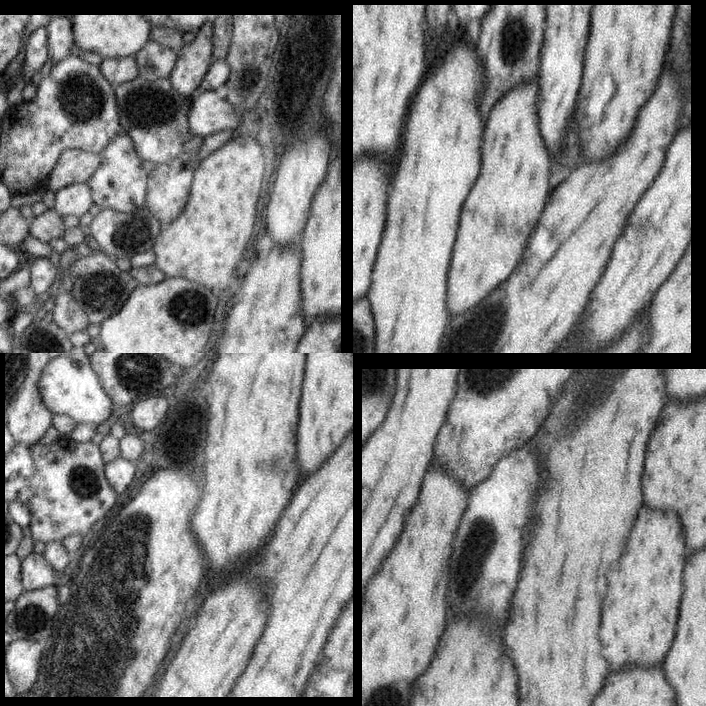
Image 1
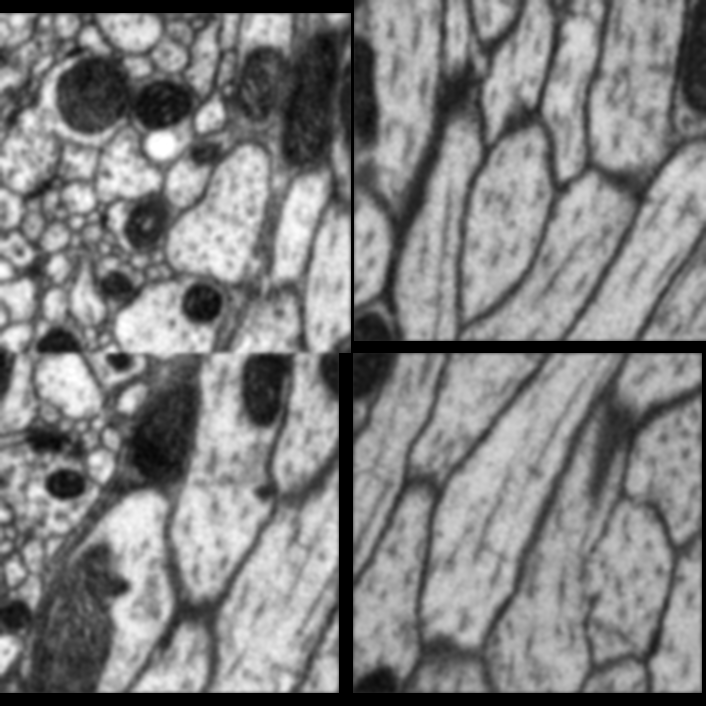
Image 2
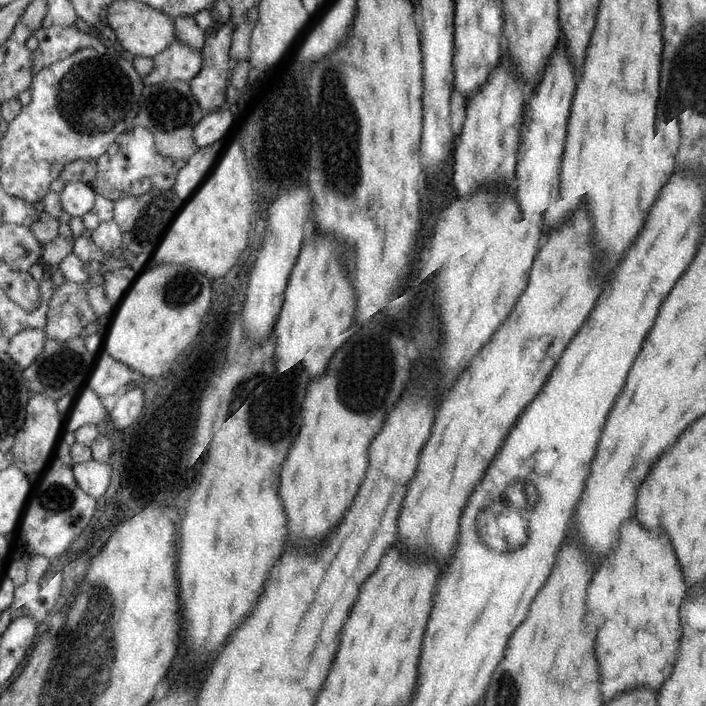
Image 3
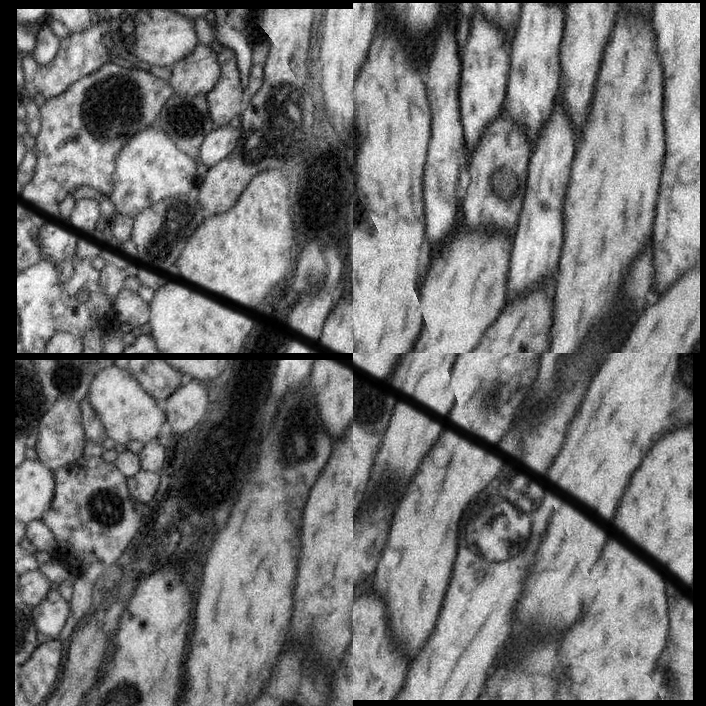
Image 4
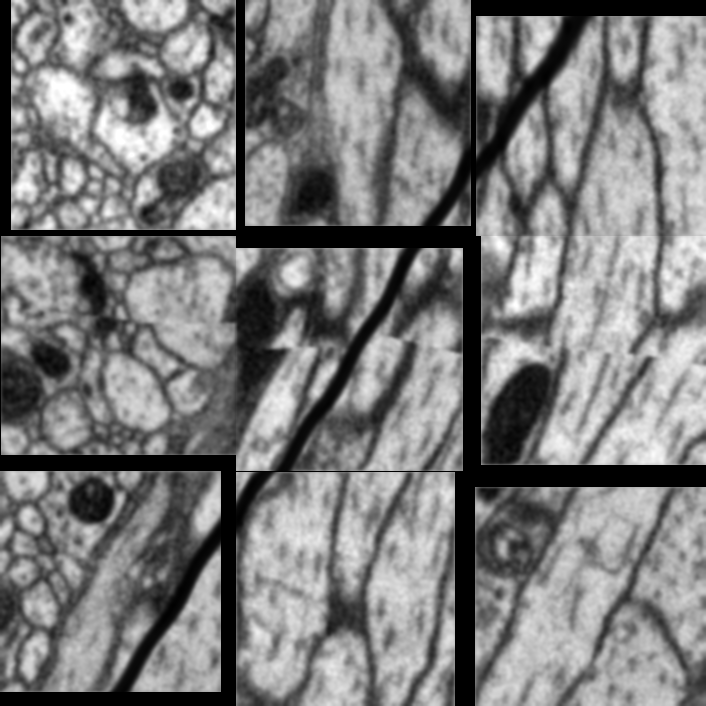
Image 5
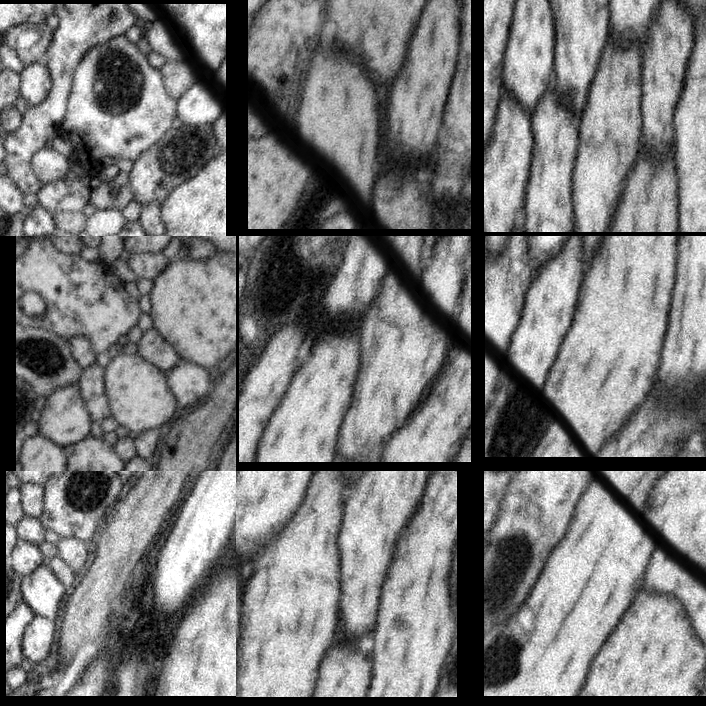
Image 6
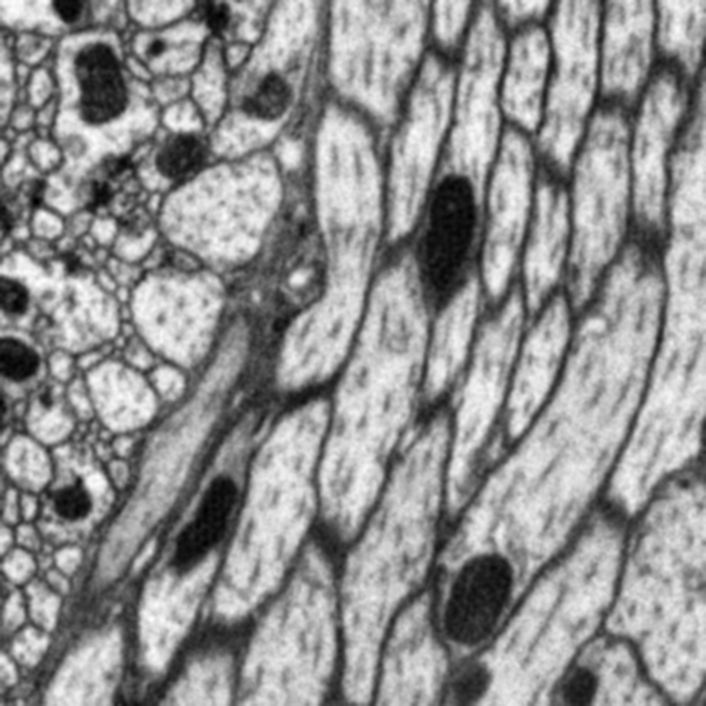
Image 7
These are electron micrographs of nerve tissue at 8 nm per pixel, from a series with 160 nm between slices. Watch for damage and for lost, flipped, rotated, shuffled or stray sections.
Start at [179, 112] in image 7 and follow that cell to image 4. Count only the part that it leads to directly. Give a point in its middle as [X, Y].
[220, 141]

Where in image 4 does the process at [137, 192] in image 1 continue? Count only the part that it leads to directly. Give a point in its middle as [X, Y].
[150, 167]

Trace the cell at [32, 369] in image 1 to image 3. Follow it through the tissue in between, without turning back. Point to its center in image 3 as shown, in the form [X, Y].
[34, 447]

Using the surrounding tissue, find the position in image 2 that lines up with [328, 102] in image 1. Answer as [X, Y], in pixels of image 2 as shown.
[337, 101]

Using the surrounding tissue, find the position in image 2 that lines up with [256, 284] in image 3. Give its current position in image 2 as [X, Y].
[273, 294]

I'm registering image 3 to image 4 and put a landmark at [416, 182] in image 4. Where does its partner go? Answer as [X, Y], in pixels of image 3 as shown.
[413, 183]

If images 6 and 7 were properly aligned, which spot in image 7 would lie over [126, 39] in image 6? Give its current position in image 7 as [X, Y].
[123, 47]

